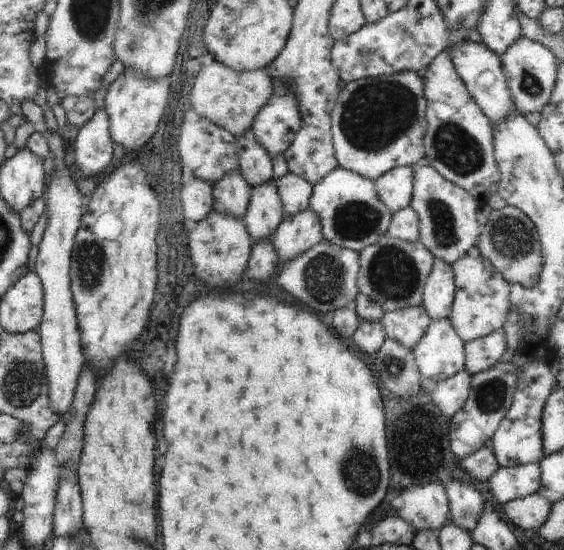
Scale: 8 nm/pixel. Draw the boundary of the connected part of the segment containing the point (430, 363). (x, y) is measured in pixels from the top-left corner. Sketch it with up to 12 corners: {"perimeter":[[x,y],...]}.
{"perimeter":[[449,318],[432,320],[413,352],[421,381],[465,368]]}

